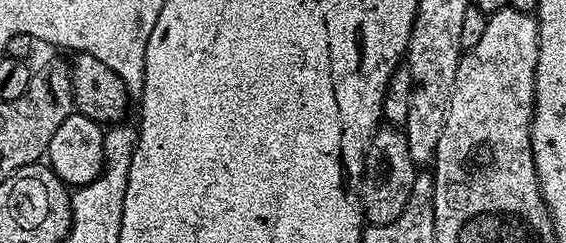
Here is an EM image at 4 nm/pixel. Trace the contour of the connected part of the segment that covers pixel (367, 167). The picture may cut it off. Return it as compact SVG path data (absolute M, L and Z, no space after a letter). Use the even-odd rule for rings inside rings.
M380 126L367 144L367 155L363 158L363 174L358 185L359 200L363 204L363 215L368 225L393 222L405 210L413 182L417 175L417 165L409 154L406 134L395 126Z

